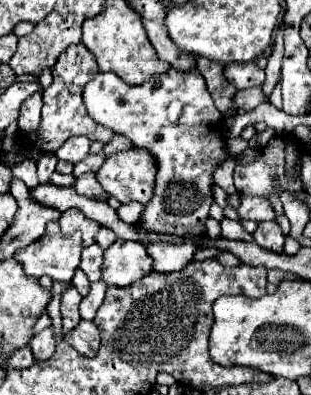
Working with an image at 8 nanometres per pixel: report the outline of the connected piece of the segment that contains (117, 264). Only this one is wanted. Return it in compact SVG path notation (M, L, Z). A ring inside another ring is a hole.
M117 238L107 250L105 250L105 260L103 260L103 266L101 266L101 278L111 286L129 286L131 282L137 282L139 278L143 278L145 274L151 272L151 256L143 250L143 244L141 242L133 242L133 240L123 240L123 238Z

